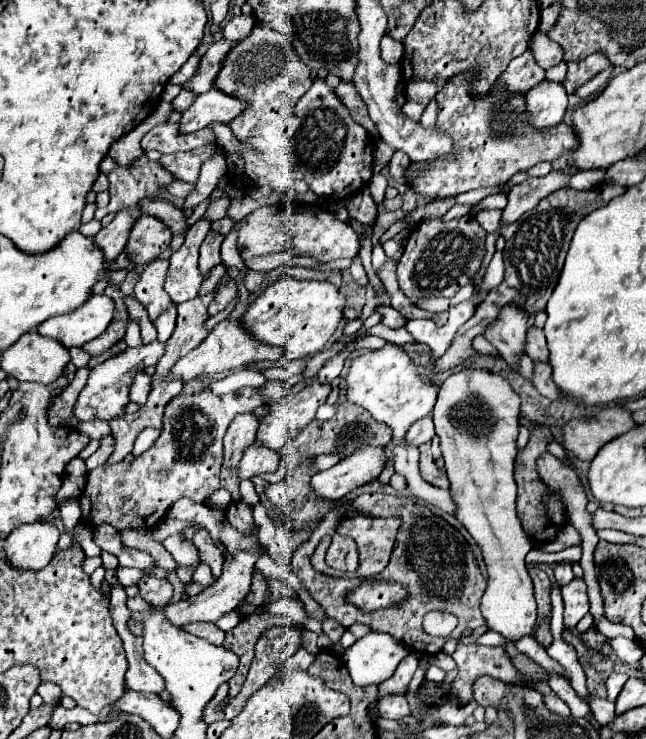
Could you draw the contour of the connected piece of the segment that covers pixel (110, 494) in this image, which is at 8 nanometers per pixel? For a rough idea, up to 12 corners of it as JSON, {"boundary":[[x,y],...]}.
{"boundary":[[280,381],[178,395],[132,463],[88,471],[82,521],[154,529],[176,499],[220,489],[234,415]]}

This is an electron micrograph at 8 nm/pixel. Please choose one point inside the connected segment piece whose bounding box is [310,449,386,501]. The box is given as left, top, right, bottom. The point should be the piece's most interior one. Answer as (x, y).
(367, 464)

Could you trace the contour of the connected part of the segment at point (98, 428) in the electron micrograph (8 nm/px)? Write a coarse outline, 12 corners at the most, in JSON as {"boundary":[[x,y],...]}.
{"boundary":[[108,421],[78,423],[76,429],[92,439],[110,433]]}

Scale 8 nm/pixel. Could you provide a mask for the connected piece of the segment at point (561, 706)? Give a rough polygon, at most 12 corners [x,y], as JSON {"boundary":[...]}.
{"boundary":[[548,697],[550,711],[569,717],[570,708],[560,697]]}

